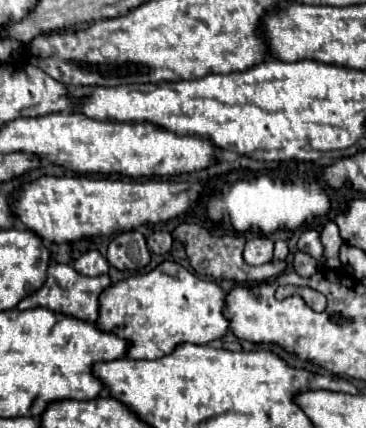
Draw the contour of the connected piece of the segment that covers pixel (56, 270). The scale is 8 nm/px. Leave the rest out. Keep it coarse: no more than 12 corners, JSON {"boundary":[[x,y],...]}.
{"boundary":[[51,264],[17,310],[47,308],[97,322],[109,274],[87,278]]}

